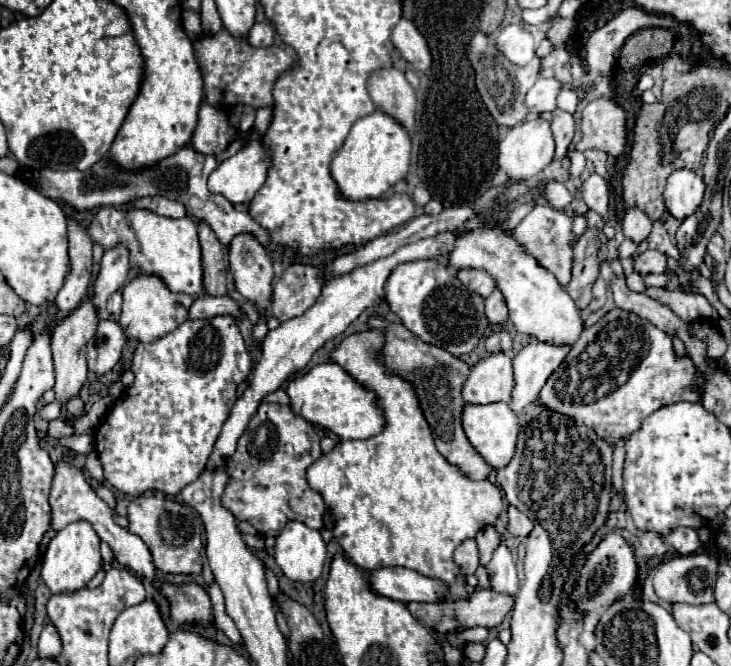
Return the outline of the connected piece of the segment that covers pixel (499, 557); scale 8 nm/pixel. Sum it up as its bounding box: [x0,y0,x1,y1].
[487,542,519,598]

